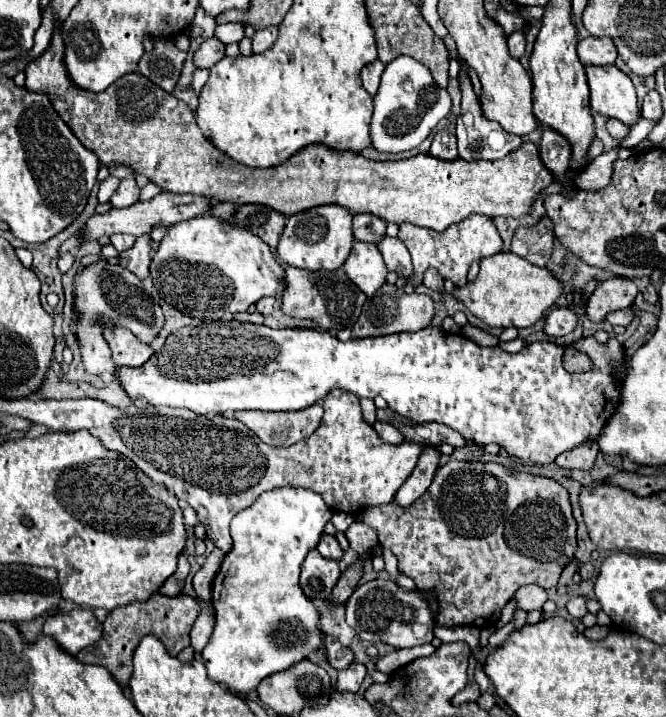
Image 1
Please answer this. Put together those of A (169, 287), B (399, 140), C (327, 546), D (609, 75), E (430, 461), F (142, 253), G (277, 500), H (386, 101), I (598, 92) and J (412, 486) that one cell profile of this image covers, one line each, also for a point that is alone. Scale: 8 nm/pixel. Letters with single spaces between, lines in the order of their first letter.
A
B H
C
D I
E J
F
G

